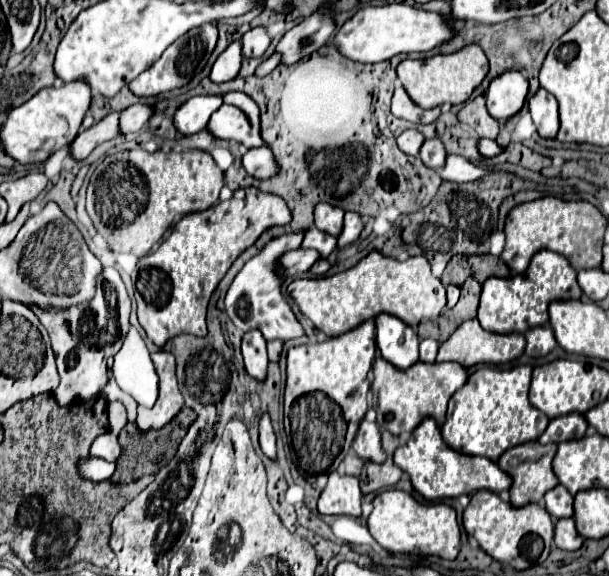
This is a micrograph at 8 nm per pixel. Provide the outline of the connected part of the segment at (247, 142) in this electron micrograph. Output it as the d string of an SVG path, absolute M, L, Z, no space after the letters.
M223 104L207 122L207 132L221 140L233 140L243 148L251 146L265 146L265 142L259 136L259 126L255 128L255 136L251 134L251 126L247 116L229 104Z

